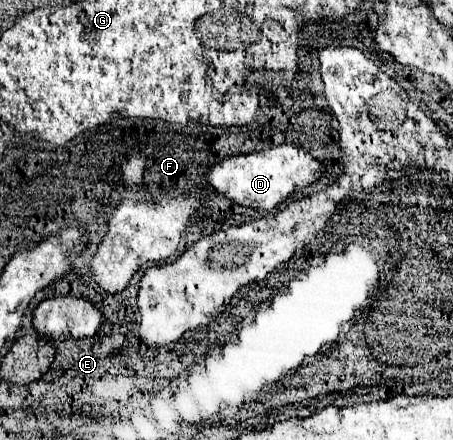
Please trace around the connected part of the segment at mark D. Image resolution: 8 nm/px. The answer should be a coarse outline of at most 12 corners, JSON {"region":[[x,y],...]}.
{"region":[[279,145],[225,157],[201,179],[251,209],[275,209],[321,177],[307,151]]}

